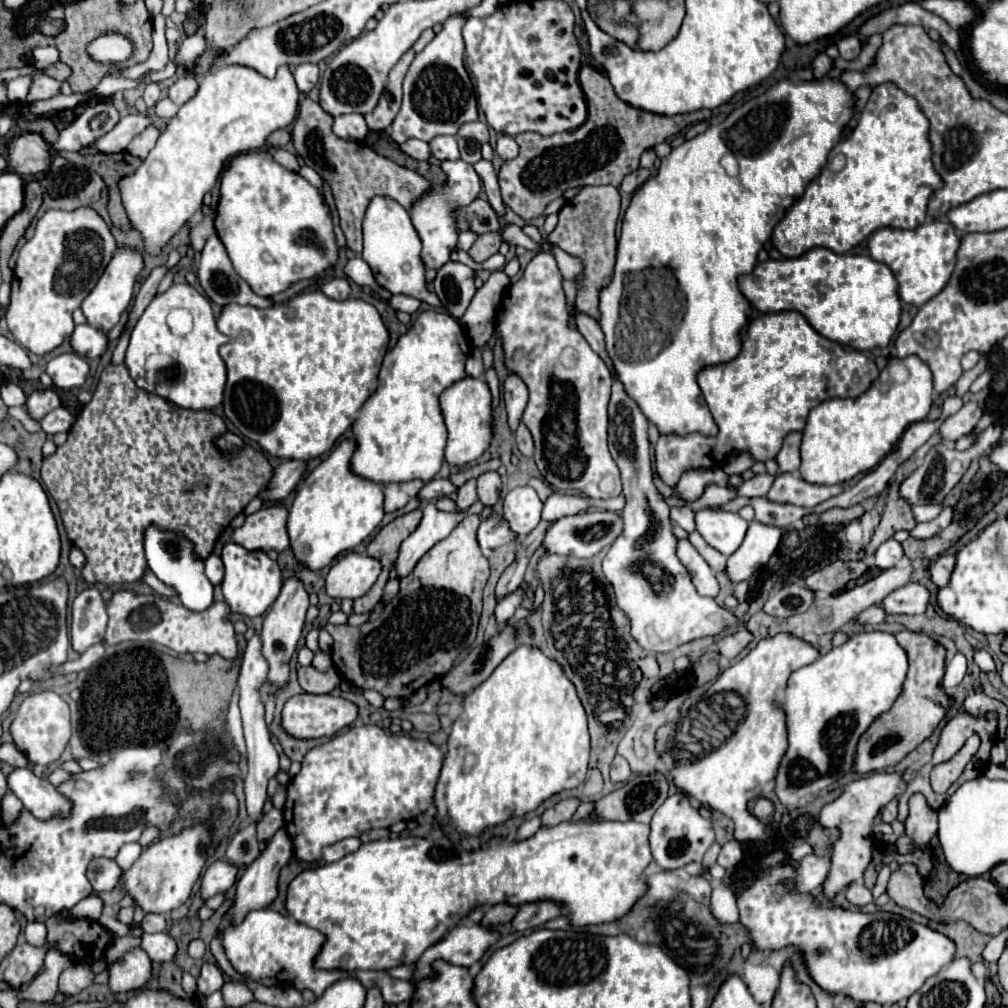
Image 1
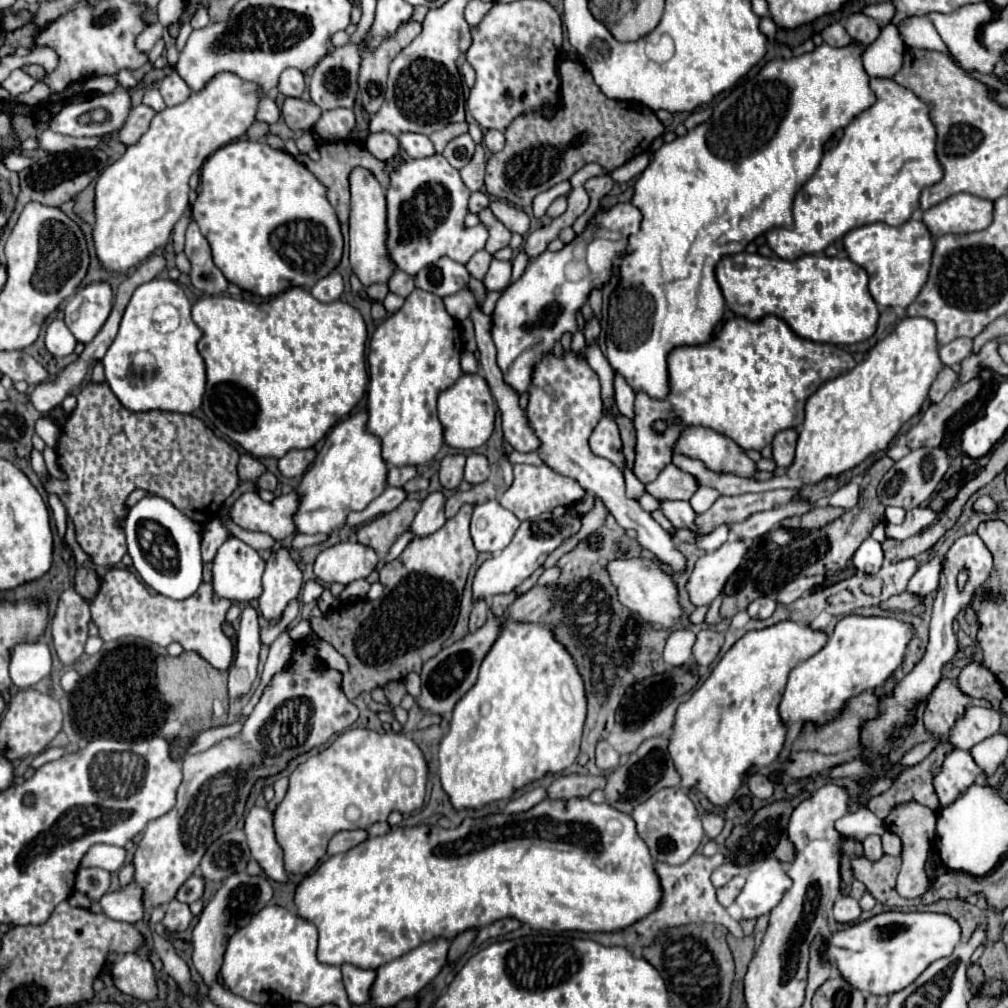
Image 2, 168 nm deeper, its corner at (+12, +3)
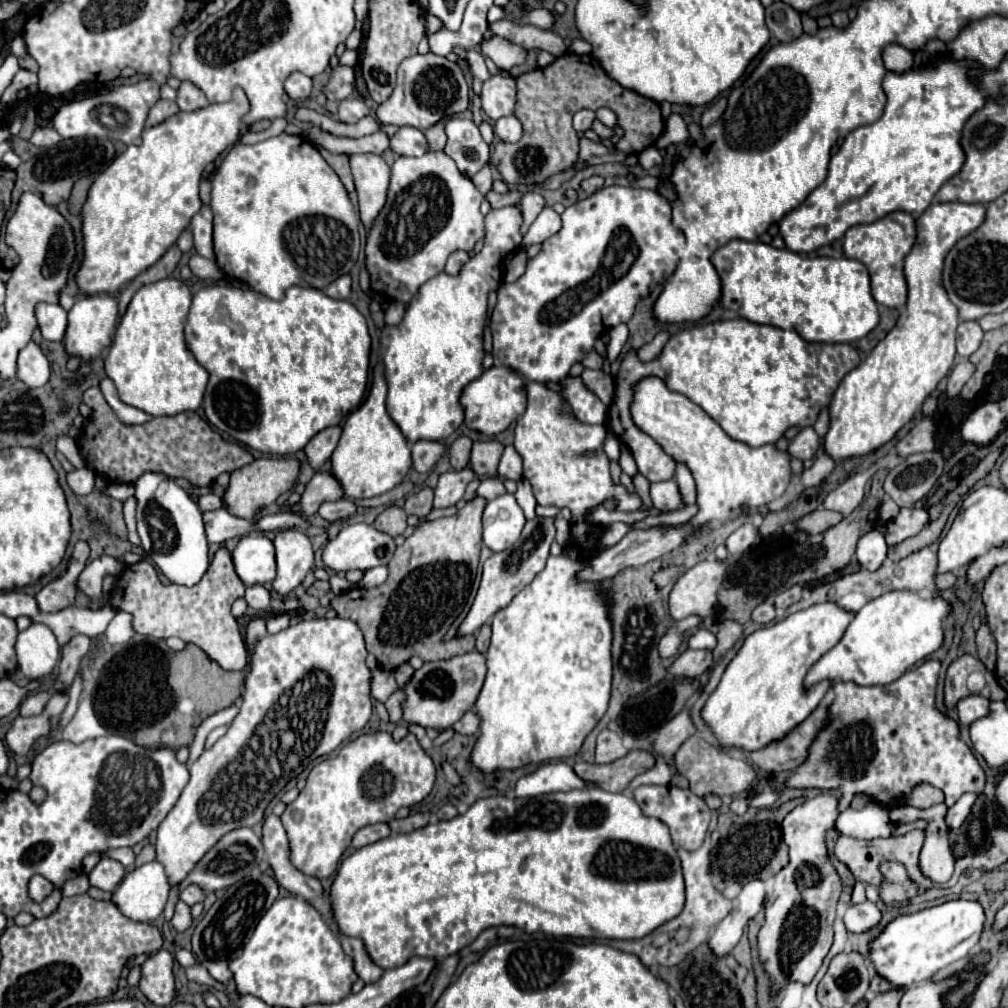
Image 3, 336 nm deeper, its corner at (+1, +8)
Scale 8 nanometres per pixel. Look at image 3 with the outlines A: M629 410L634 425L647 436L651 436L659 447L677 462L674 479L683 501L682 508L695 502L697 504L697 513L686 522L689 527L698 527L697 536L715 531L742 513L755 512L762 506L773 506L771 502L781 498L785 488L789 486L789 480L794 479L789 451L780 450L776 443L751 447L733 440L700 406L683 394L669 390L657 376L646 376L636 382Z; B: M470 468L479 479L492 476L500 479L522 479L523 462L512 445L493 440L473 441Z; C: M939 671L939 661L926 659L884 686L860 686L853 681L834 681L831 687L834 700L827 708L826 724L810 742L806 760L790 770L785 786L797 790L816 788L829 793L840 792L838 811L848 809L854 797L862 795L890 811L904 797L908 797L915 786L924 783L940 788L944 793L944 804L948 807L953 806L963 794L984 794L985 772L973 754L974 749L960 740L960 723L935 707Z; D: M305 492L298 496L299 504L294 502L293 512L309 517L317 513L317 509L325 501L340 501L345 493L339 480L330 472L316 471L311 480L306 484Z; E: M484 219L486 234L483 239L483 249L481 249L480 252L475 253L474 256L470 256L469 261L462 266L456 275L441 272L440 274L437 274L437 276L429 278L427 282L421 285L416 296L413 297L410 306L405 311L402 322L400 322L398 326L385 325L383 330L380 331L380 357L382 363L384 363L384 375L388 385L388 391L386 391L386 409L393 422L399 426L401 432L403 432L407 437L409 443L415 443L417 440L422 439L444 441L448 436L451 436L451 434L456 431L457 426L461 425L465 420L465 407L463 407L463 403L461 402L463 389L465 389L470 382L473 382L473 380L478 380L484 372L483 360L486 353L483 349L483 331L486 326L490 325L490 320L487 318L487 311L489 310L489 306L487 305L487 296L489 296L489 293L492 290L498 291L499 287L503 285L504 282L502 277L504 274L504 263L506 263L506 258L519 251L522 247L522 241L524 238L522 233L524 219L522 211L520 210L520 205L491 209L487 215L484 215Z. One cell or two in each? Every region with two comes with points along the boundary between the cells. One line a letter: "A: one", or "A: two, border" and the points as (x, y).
A: two, border (677, 463), (681, 462), (692, 476), (696, 501)
B: two, border (506, 445), (496, 467), (496, 474), (498, 476)
C: one
D: one
E: one

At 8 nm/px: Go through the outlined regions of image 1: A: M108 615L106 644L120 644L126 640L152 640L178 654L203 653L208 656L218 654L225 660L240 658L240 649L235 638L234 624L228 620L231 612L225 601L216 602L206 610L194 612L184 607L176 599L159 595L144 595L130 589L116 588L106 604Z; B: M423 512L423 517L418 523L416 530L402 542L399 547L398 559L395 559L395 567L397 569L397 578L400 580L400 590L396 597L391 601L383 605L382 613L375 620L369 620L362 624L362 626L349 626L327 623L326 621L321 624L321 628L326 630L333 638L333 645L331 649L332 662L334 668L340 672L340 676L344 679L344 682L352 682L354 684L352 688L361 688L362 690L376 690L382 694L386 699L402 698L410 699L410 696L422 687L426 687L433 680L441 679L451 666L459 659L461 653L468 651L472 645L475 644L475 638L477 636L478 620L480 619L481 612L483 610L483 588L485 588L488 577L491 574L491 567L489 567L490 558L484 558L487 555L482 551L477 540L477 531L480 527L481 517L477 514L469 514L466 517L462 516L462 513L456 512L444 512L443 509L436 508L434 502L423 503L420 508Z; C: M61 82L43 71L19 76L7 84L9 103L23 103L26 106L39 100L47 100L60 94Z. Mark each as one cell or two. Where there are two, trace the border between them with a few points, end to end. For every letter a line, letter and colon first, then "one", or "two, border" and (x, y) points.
A: one
B: two, border (465, 517), (446, 537), (438, 541), (416, 563), (409, 574), (398, 578)
C: two, border (33, 73), (24, 98), (25, 103)

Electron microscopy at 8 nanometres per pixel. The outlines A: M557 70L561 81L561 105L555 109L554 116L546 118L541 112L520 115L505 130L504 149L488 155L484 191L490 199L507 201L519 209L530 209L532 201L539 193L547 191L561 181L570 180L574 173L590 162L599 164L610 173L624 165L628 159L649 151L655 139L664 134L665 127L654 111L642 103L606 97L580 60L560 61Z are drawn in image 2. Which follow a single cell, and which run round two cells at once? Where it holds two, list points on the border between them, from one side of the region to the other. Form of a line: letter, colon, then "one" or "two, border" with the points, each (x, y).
A: one

